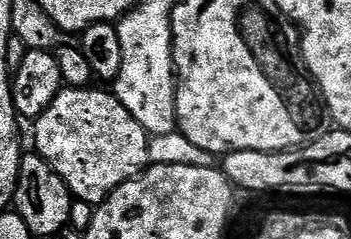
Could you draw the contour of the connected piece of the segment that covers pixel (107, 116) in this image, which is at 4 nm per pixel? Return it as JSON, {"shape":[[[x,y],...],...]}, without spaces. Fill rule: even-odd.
{"shape":[[[87,87],[85,89],[63,88],[56,95],[56,99],[33,122],[34,145],[38,156],[44,158],[51,167],[64,179],[64,183],[70,188],[71,194],[77,200],[86,201],[89,205],[99,206],[106,200],[107,195],[116,191],[124,183],[128,183],[133,177],[140,176],[151,164],[150,141],[147,131],[128,115],[128,107],[120,103],[113,92]]]}

